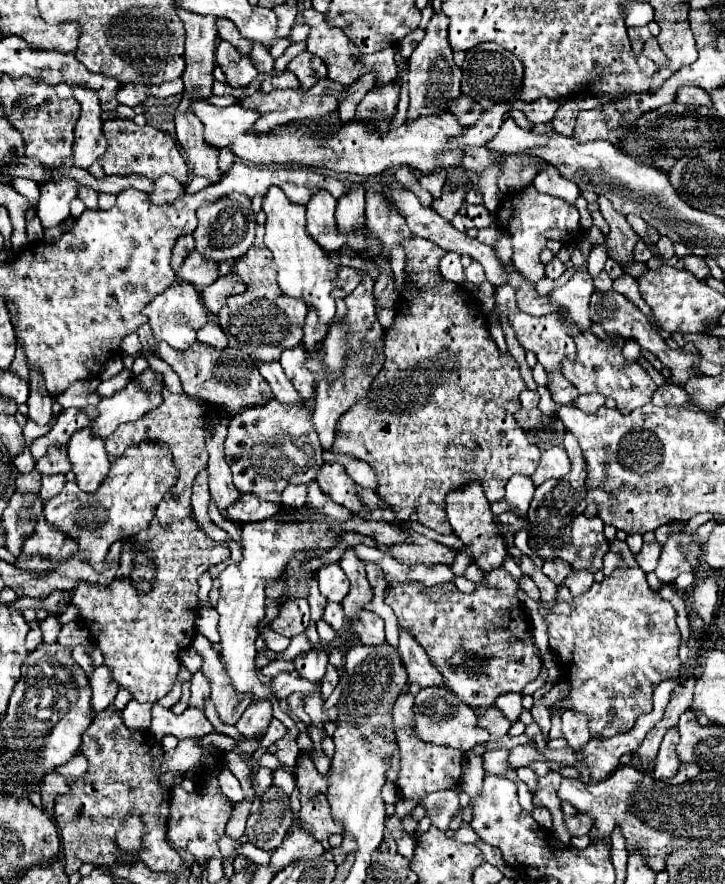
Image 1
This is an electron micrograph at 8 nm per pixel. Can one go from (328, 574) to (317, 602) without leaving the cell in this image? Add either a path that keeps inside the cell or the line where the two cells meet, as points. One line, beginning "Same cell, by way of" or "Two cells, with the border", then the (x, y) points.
Two cells, with the border (316, 574), (318, 577), (321, 595), (323, 595), (323, 597), (326, 597), (328, 599), (328, 602)

